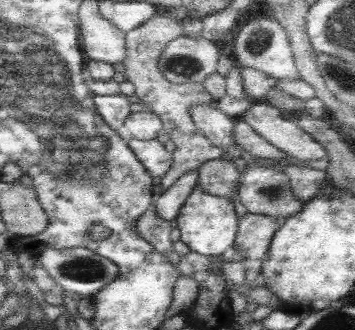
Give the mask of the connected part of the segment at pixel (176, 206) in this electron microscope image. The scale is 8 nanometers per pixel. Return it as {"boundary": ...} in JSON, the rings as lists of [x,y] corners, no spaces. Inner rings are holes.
{"boundary":[[[199,168],[184,172],[168,189],[158,195],[154,202],[154,211],[160,219],[171,222],[176,220],[186,198],[198,185]]]}

